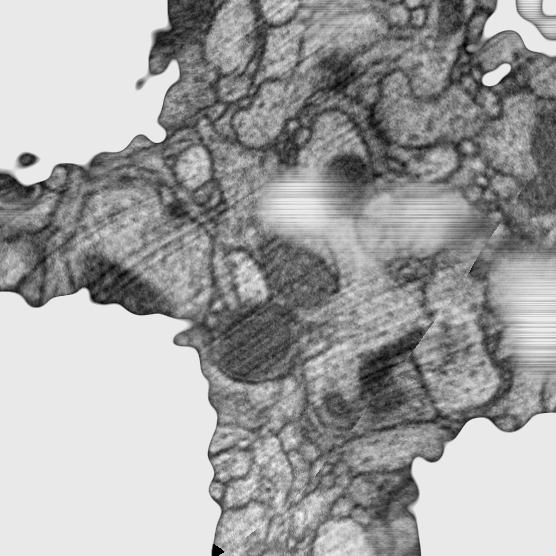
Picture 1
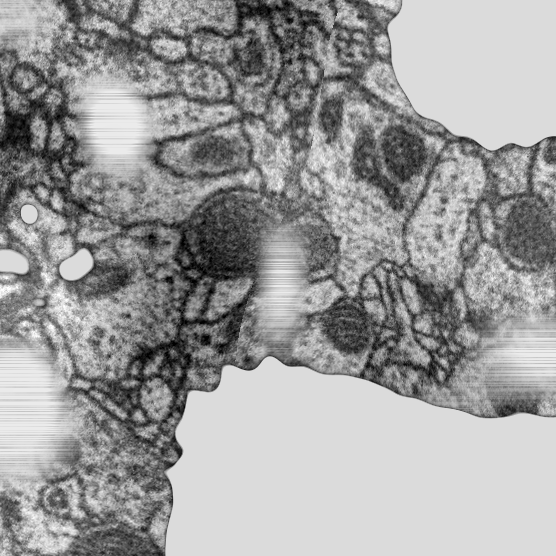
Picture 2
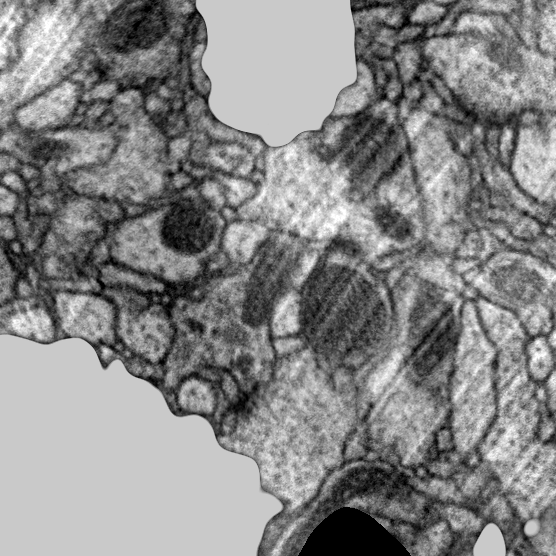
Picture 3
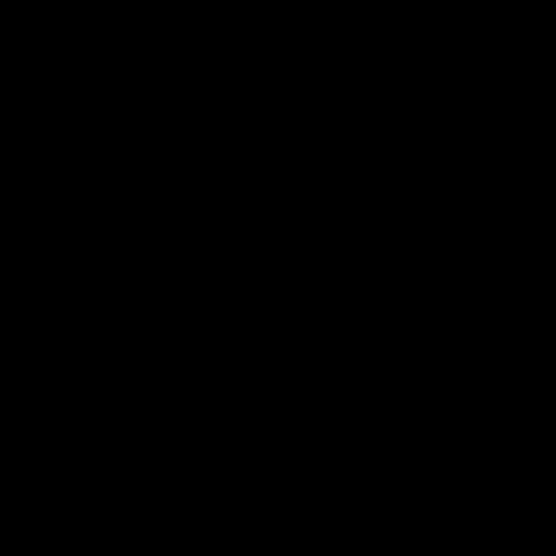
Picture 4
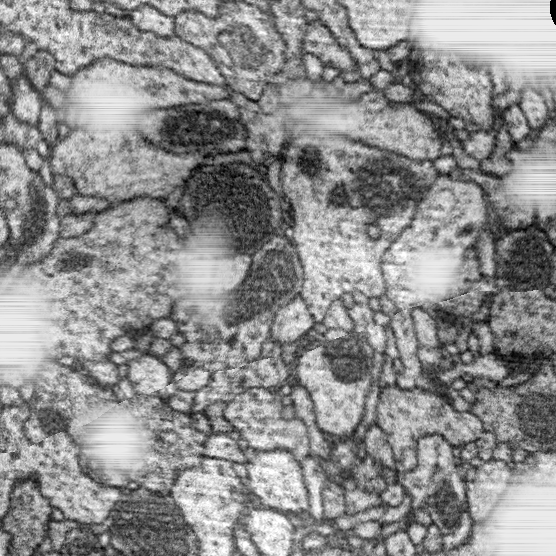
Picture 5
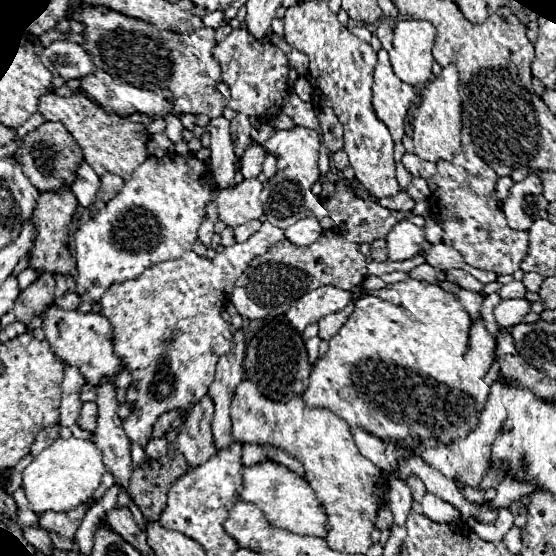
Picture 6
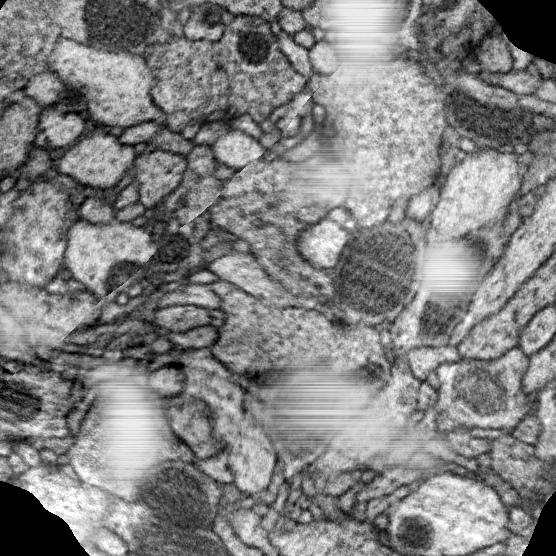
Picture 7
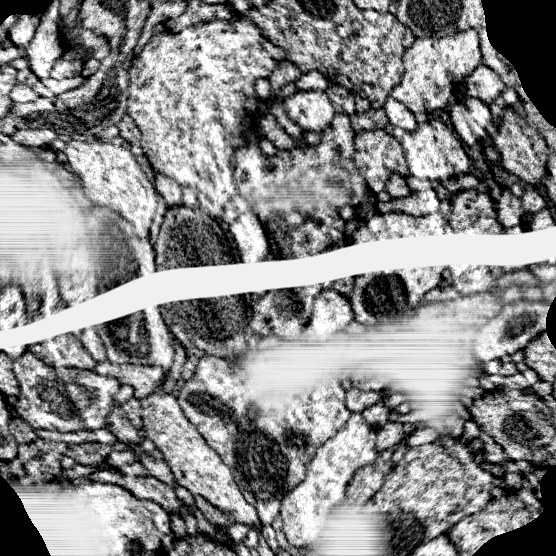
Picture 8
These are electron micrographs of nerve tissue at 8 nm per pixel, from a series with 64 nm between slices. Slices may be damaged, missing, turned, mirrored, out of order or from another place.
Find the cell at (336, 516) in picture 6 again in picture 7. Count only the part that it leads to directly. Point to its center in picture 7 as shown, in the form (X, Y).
(476, 190)

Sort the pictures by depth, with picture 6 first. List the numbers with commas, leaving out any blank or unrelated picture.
6, 1, 2, 5, 3, 8, 7

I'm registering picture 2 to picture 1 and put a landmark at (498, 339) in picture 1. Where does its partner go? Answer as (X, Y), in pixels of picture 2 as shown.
(480, 226)

